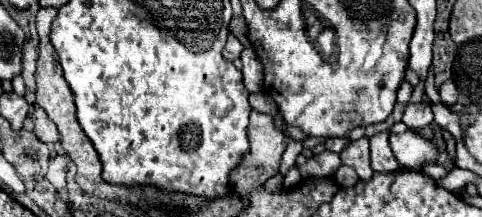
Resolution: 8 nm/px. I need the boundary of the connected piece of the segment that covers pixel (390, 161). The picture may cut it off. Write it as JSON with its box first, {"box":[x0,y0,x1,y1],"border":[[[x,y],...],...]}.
{"box":[370,132,410,174],"border":[[[382,132],[370,138],[370,166],[374,172],[388,172],[388,174],[410,170],[398,164],[398,160],[394,158],[390,144],[388,144],[388,132]]]}

